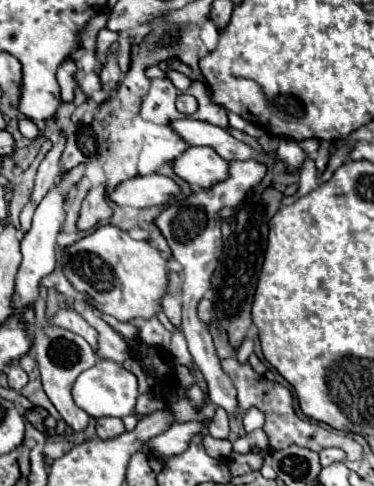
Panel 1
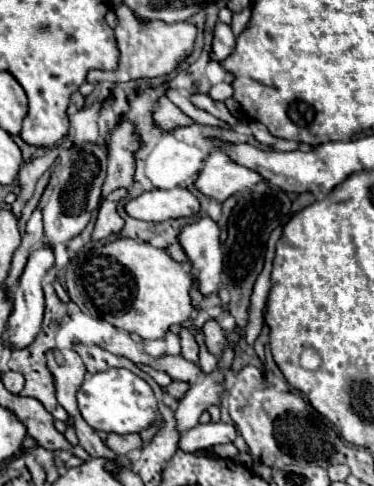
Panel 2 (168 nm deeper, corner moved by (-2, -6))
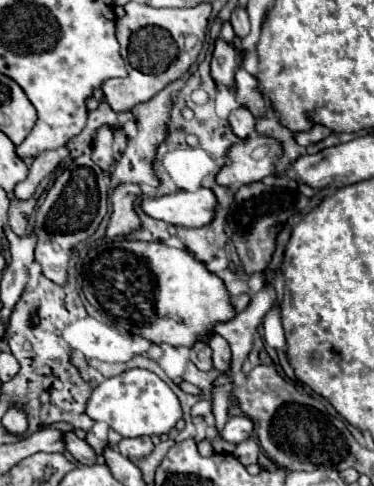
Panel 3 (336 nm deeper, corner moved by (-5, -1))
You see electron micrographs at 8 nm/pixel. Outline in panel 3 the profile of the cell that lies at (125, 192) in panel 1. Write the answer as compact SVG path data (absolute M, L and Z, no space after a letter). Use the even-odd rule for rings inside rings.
M199 188L195 192L179 190L159 198L143 198L141 210L151 218L165 220L167 224L199 228L213 220L215 204L215 194L207 188Z

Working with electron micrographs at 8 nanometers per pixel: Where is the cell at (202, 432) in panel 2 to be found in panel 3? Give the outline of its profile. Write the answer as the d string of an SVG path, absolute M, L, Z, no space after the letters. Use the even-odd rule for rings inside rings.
M233 416L219 432L219 436L231 444L239 444L241 440L247 440L251 432L253 432L253 422L247 416Z

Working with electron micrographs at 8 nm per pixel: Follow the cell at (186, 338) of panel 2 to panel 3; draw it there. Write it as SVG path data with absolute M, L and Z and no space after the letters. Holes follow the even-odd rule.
M197 340L191 348L189 348L189 358L191 362L199 368L199 370L211 370L213 364L211 364L211 348L207 346L207 342L203 340Z

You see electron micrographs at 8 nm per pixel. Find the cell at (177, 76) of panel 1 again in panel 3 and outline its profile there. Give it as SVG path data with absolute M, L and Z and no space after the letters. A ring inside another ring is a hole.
M237 108L235 116L233 114L229 116L229 122L231 122L231 126L235 126L233 132L241 134L239 138L247 138L255 130L255 118L247 108Z

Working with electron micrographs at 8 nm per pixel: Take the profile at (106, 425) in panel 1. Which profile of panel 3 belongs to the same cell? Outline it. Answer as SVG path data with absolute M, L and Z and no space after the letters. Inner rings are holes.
M149 436L123 438L123 440L117 444L117 450L119 450L123 456L135 460L135 458L143 458L143 456L151 454L151 450L153 450L153 442L151 442Z

